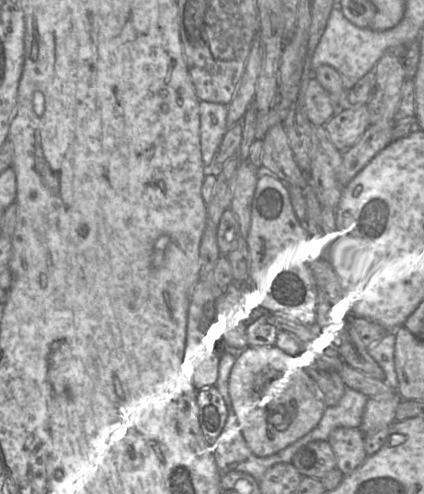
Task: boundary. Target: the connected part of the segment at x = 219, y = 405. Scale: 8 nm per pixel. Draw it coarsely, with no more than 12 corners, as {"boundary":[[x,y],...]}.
{"boundary":[[217,382],[199,387],[201,431],[214,442],[227,414]]}

